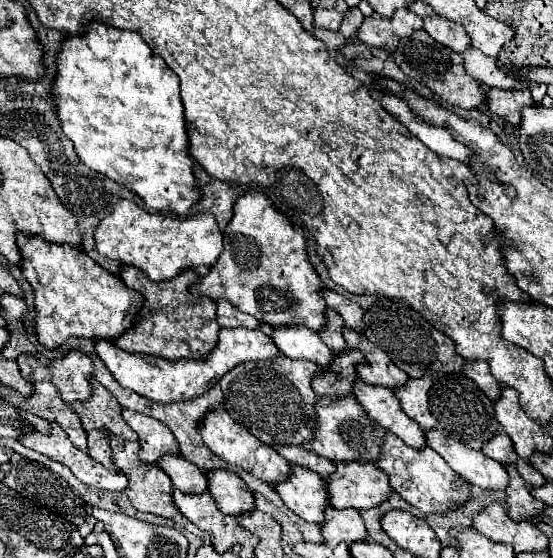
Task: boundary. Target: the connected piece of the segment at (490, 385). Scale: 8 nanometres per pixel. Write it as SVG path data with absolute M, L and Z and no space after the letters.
M465 362L463 364L463 374L467 378L471 378L491 400L497 400L497 396L501 396L499 382L491 376L489 366L485 362Z

